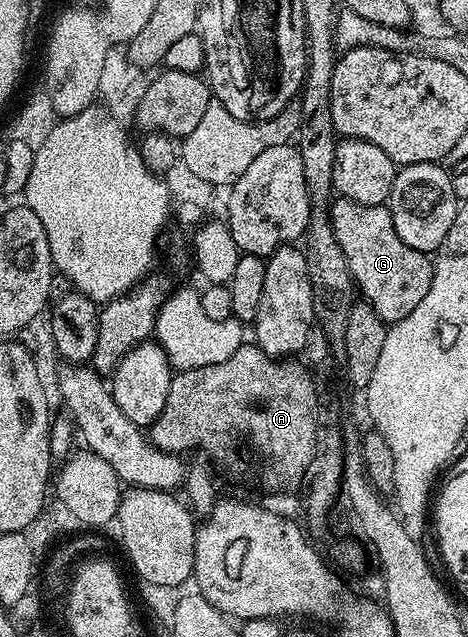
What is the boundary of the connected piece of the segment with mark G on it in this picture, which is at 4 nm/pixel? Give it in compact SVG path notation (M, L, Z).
M338 198L330 205L330 220L336 242L347 259L353 287L362 291L361 299L370 304L388 326L400 322L400 318L408 318L432 286L431 257L420 250L412 250L412 246L401 240L389 207L381 204L364 206Z

